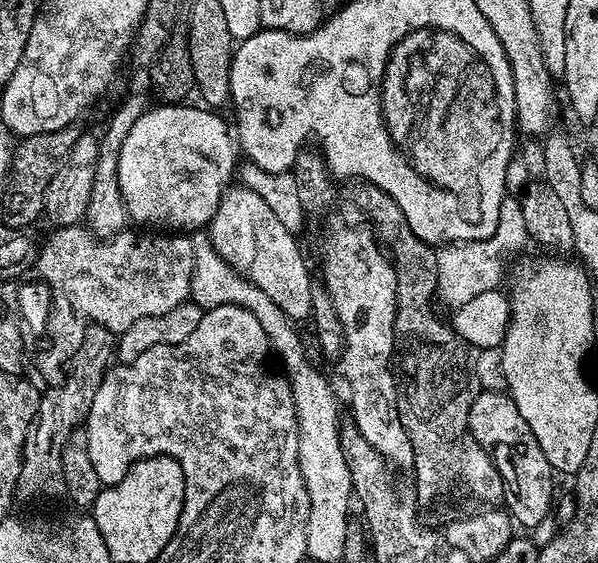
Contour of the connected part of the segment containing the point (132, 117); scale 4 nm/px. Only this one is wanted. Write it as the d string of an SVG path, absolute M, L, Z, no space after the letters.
M131 94L112 114L107 122L107 131L99 142L99 155L93 161L93 192L89 192L89 208L85 225L96 238L106 240L122 234L128 229L129 219L125 200L119 187L119 157L125 144L125 136L129 136L129 128L137 124L137 120L149 108L149 102L143 94Z

